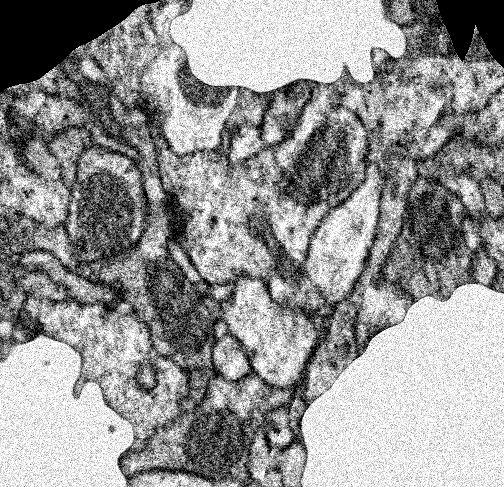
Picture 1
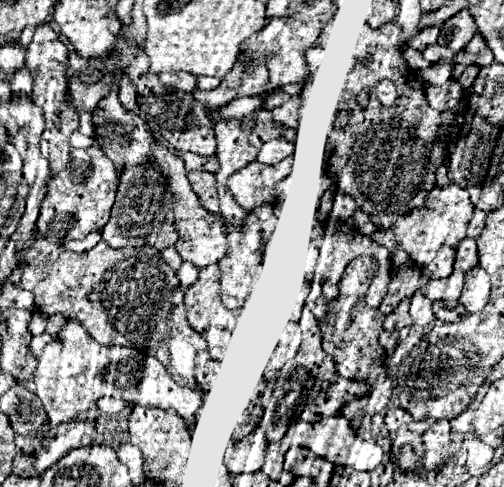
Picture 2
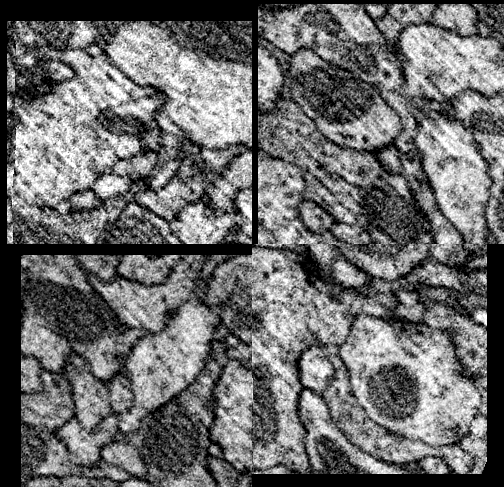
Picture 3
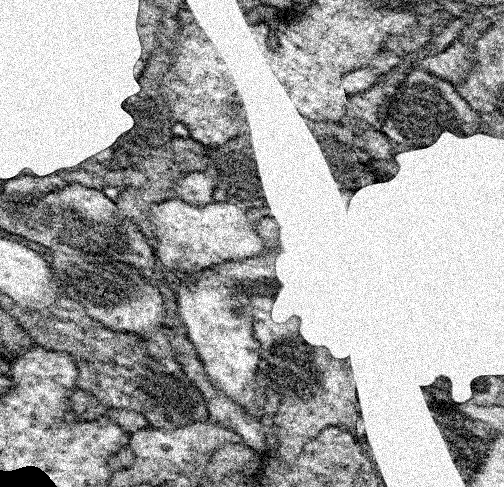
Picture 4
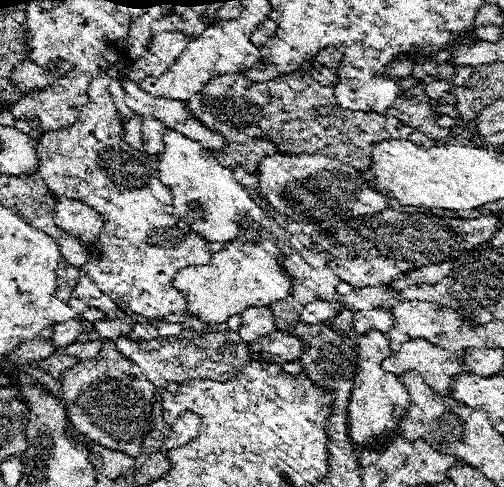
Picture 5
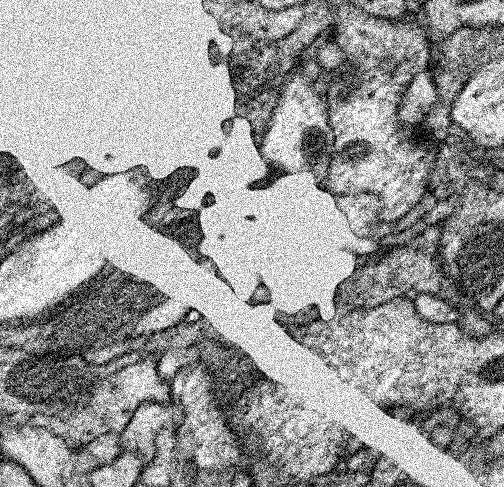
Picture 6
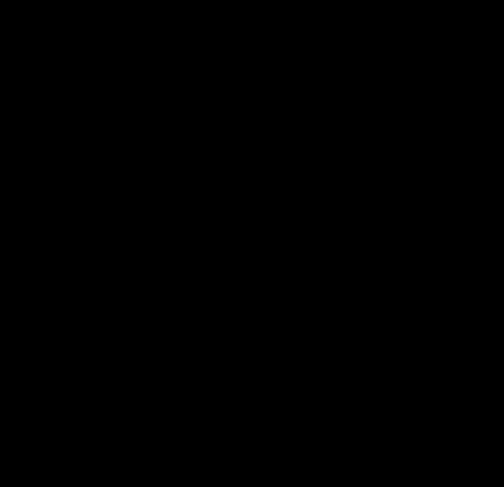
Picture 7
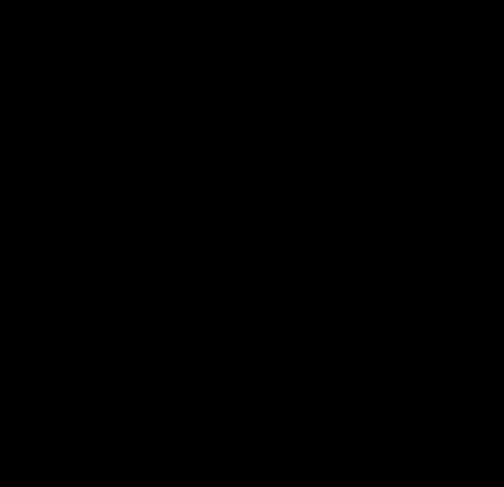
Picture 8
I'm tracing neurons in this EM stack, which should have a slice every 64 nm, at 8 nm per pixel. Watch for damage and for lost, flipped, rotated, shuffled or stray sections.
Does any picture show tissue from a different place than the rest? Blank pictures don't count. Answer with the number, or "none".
2

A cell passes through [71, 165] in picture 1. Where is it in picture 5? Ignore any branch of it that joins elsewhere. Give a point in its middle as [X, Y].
[2, 432]

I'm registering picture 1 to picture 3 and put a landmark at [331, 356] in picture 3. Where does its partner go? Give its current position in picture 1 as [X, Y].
[226, 147]

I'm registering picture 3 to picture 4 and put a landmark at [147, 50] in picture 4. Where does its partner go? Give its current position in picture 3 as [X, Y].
[191, 368]

